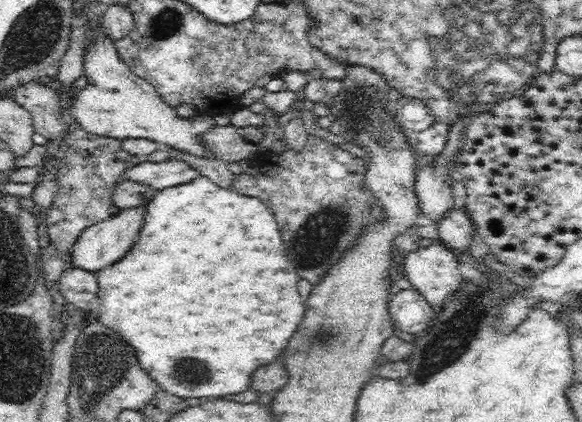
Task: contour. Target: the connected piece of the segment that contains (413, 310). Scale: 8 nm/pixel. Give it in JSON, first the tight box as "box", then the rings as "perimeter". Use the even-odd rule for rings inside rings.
{"box":[389,289,434,334],"perimeter":[[[401,289],[389,297],[389,314],[394,327],[416,334],[428,327],[434,309],[418,290]]]}

